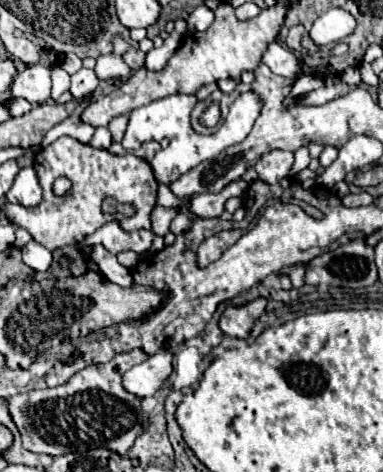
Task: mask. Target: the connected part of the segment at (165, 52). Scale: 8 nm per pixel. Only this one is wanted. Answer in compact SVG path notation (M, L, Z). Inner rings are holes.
M178 18L176 22L176 28L170 32L170 36L164 40L164 44L160 48L152 48L148 54L146 54L146 60L144 60L144 68L146 70L152 70L152 72L160 72L164 70L168 58L176 52L176 48L180 46L182 38L186 36L186 20Z

